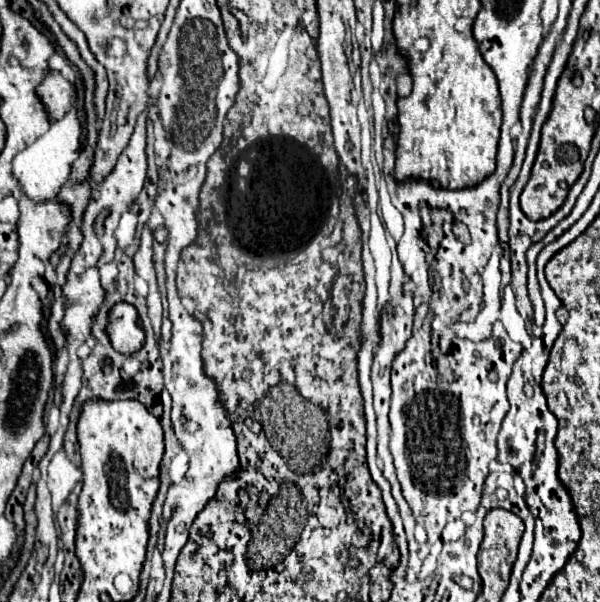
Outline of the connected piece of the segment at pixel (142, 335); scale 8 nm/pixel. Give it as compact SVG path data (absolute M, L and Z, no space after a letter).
M120 302L112 308L108 334L110 334L112 346L118 352L128 354L128 356L142 350L144 340L146 340L146 332L140 326L136 308L132 304L126 304L126 302Z

